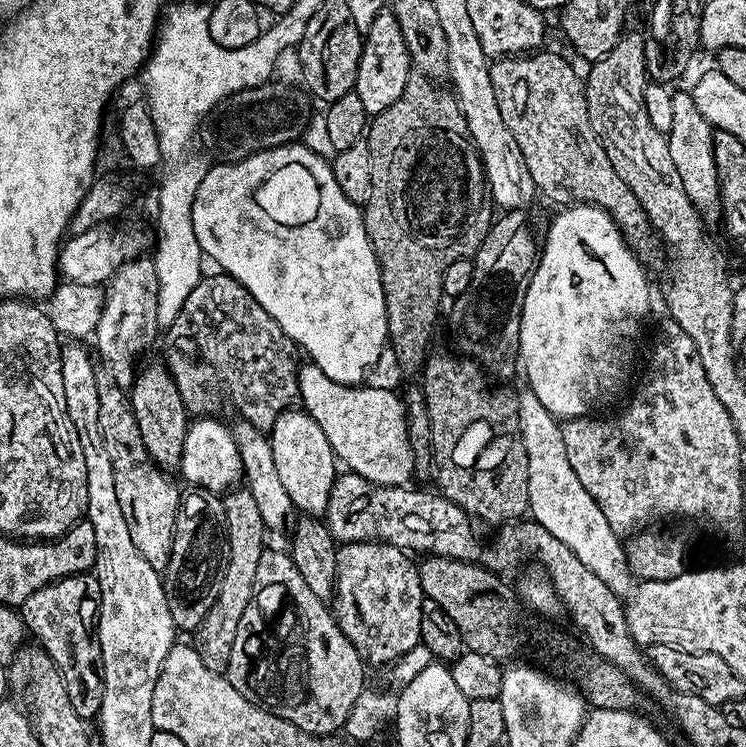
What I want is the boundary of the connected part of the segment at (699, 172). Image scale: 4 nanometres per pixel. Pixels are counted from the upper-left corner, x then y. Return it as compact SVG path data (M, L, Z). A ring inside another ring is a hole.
M673 91L670 98L673 118L670 121L670 130L667 132L670 158L674 166L678 166L678 175L682 177L682 186L686 186L686 194L690 202L699 210L705 221L719 221L722 216L720 207L720 183L718 170L714 162L714 146L712 138L714 129L712 123L702 118L702 110L698 110L698 102L694 102L691 91Z

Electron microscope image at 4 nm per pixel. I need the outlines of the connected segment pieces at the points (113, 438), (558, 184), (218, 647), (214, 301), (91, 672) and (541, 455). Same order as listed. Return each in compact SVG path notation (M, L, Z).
M107 374L97 375L96 382L98 384L98 426L102 434L102 442L106 446L106 454L110 454L110 466L114 466L114 490L118 490L118 503L122 506L122 518L126 518L126 527L130 529L130 538L134 541L138 554L142 554L142 558L146 558L146 562L150 562L150 566L154 566L157 570L163 570L168 567L170 554L174 546L174 526L176 525L176 515L178 514L178 506L180 505L180 497L182 495L181 489L176 489L175 482L168 477L171 475L165 469L159 468L150 458L146 445L142 443L142 433L138 431L138 422L132 413L129 393Z
M536 50L531 54L513 54L500 58L490 67L490 82L494 82L494 98L498 98L498 110L502 110L502 122L510 126L510 134L514 134L514 142L518 142L518 150L522 150L522 158L526 158L526 166L530 170L530 178L534 178L537 189L544 192L559 206L575 206L593 204L603 212L612 215L612 220L620 228L632 251L641 261L648 262L652 251L658 245L648 215L642 210L638 198L634 198L634 190L618 178L618 170L610 166L610 158L606 158L606 150L594 134L588 117L588 107L584 97L585 81L572 69L572 64L564 56L556 52Z
M247 486L233 487L223 497L223 502L228 531L226 574L222 574L222 582L218 586L218 598L214 598L214 606L210 606L206 618L202 618L194 633L194 647L198 658L202 658L202 663L211 672L221 674L228 671L230 649L234 647L234 634L238 634L238 622L242 622L242 614L246 614L246 606L250 606L250 598L254 594L254 573L258 571L258 558L266 550L264 544L266 529L251 490Z
M227 274L205 275L194 286L190 298L186 298L186 306L174 318L174 322L163 333L164 357L163 363L168 372L174 378L178 390L182 394L182 402L187 406L189 413L200 414L204 407L211 402L212 396L208 393L208 380L202 373L196 372L192 376L192 364L188 360L176 360L176 352L184 356L201 356L210 367L216 371L216 376L224 380L228 387L228 396L236 403L236 408L243 419L248 420L254 427L261 430L270 430L274 422L297 399L298 389L296 386L296 374L298 371L298 360L292 357L294 345L288 335L258 306L256 299L235 278Z
M95 575L67 576L42 586L42 590L34 590L26 602L18 605L18 611L25 629L40 639L37 640L39 647L58 666L66 682L66 694L70 694L70 706L74 706L74 714L86 722L95 721L100 715L104 689L102 650L96 633L100 617L100 587Z
M524 390L518 396L518 422L528 459L528 512L531 519L550 530L558 542L566 542L566 546L578 554L582 566L594 570L610 590L627 593L633 587L634 573L628 567L625 545L610 522L606 522L606 514L602 514L598 502L590 498L590 490L586 490L578 480L578 474L574 474L574 466L570 466L570 458L566 458L566 442L562 442L561 421L538 402L532 391Z

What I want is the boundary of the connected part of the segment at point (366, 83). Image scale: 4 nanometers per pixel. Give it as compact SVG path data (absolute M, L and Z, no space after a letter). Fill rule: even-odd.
M385 6L376 15L374 22L363 33L363 38L364 49L358 62L354 91L358 98L362 98L362 106L366 106L369 117L374 117L398 102L398 94L402 94L406 78L413 72L414 65L408 53L406 38L402 38L402 26L398 26L398 18L391 7Z

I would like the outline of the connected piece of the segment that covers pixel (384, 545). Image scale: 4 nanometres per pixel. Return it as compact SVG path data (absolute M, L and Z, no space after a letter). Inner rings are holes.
M363 540L353 544L340 544L336 554L336 590L334 593L334 615L342 634L350 640L369 665L391 666L401 660L407 652L420 643L422 606L425 594L420 581L417 561L411 560L403 547L378 540Z

